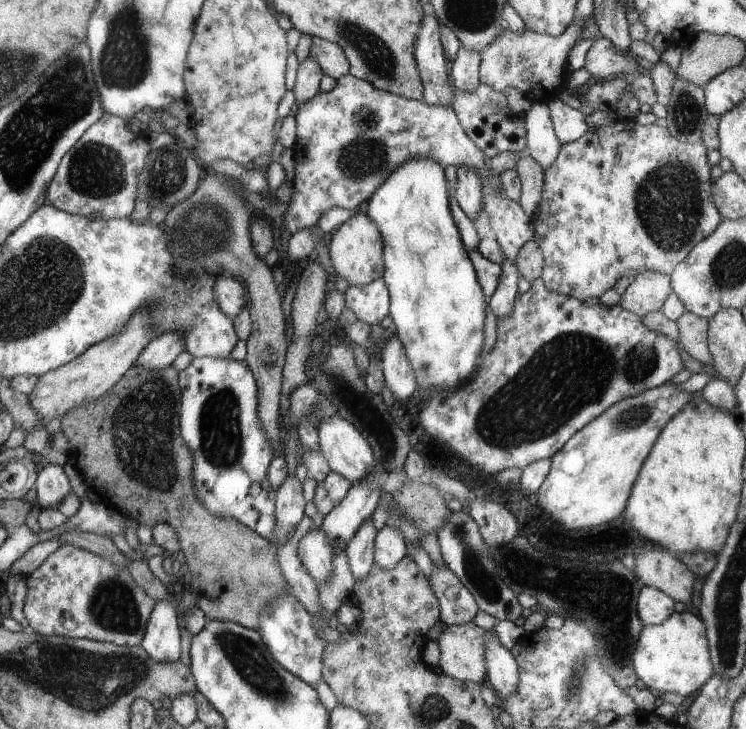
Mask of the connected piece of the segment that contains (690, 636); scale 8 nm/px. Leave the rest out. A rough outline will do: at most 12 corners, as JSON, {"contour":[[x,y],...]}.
{"contour":[[643,625],[632,662],[650,690],[688,696],[715,674],[707,626]]}

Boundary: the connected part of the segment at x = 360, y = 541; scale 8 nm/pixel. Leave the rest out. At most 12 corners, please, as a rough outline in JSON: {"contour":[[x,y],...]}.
{"contour":[[371,517],[348,541],[347,557],[355,580],[374,564],[377,531]]}

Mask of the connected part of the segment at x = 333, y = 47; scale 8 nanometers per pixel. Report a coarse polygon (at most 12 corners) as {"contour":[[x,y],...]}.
{"contour":[[312,37],[309,57],[334,80],[349,74],[335,42]]}

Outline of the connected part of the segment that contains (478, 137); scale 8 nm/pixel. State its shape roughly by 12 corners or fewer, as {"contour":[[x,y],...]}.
{"contour":[[480,82],[451,107],[488,159],[526,149],[525,111]]}

